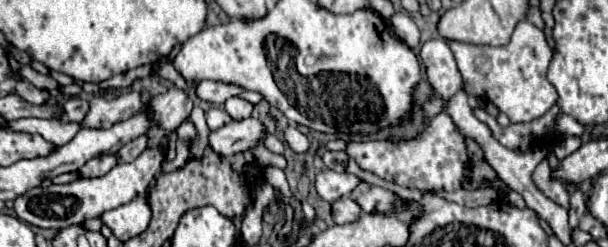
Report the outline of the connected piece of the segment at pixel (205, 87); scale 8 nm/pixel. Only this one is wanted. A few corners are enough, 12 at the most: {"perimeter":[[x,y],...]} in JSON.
{"perimeter":[[200,81],[200,99],[214,105],[228,97],[252,103],[262,101],[260,93],[246,91],[222,81]]}

